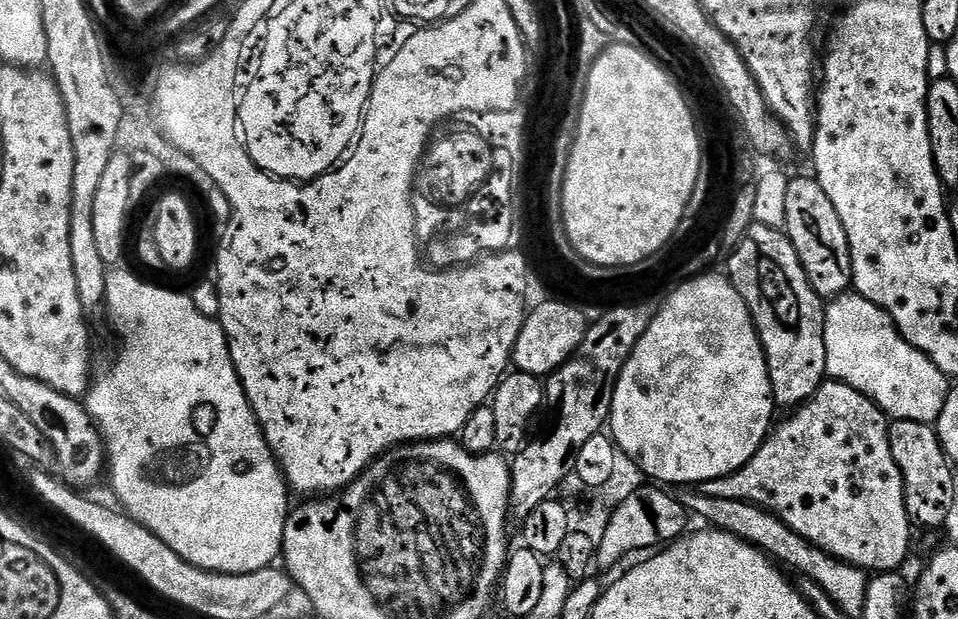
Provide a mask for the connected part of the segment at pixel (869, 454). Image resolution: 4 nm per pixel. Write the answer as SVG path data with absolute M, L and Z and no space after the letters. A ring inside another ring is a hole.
M831 378L825 379L824 383L820 385L820 388L808 401L785 416L788 417L781 424L779 421L769 431L764 444L756 451L754 458L750 458L750 462L746 462L746 466L742 466L737 472L729 476L707 480L704 484L699 485L698 491L710 498L734 498L742 502L757 504L759 508L764 508L767 512L773 512L779 520L786 522L786 526L790 526L790 530L802 534L802 538L806 538L814 546L826 550L832 556L837 556L839 560L845 560L847 564L853 564L855 568L865 569L872 574L903 569L904 559L907 558L908 551L912 548L914 525L911 516L908 514L906 498L904 497L904 479L898 470L898 462L894 462L894 454L890 450L889 417L885 416L884 411L870 398L866 398L850 385Z

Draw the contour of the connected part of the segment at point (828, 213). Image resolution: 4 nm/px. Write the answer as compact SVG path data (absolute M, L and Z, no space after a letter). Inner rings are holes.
M793 175L786 186L786 222L783 231L794 246L798 258L808 275L808 281L821 298L840 296L853 287L850 242L834 210L834 202L826 195L826 190L811 175Z

